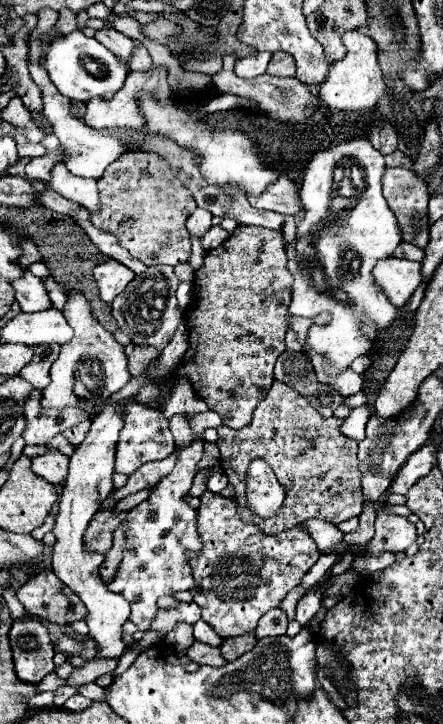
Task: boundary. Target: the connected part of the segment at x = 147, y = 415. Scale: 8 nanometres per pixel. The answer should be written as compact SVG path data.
M127 402L123 408L123 430L117 442L117 456L115 456L115 470L121 474L133 474L147 462L163 460L175 450L175 440L169 430L169 420L163 416L161 410L149 408L143 404Z

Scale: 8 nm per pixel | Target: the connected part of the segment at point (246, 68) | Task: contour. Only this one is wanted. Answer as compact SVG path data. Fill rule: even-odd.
M255 52L253 56L247 56L247 58L241 58L235 62L235 74L241 78L261 76L261 74L265 74L269 60L271 60L269 52Z

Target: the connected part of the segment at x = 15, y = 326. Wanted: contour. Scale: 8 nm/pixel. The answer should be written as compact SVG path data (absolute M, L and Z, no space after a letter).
M41 310L41 312L19 312L13 320L9 320L1 330L1 342L21 342L27 346L37 344L65 344L71 340L71 326L67 324L65 316L55 310Z

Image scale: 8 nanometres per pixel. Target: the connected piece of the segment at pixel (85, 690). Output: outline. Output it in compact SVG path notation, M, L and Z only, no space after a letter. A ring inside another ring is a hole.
M95 682L79 686L79 688L77 688L77 692L79 692L81 696L85 696L85 698L91 698L91 700L103 700L103 688L101 688L101 686L97 686Z

